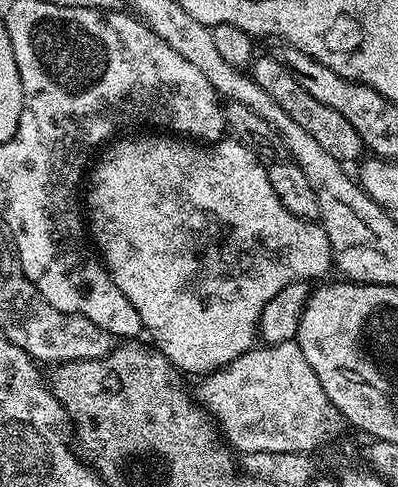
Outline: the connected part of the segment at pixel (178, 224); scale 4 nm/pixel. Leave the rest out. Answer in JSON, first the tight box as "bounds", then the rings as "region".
{"bounds":[87,132,333,376],"region":[[[143,132],[132,133],[135,134],[132,138],[116,137],[102,151],[102,154],[104,153],[103,159],[99,163],[97,163],[98,161],[94,163],[94,166],[96,165],[95,171],[93,171],[94,166],[90,171],[91,187],[87,190],[87,214],[91,217],[89,234],[106,265],[107,273],[111,275],[117,288],[121,288],[121,292],[127,297],[129,304],[133,304],[133,308],[137,308],[143,321],[144,331],[148,335],[151,333],[152,339],[150,338],[150,341],[154,343],[159,353],[166,356],[174,364],[175,369],[180,372],[188,370],[191,374],[206,376],[212,370],[228,366],[230,362],[237,360],[256,345],[261,312],[265,308],[265,304],[269,304],[269,300],[273,300],[277,289],[275,274],[279,274],[278,281],[280,283],[286,284],[307,282],[312,280],[311,278],[323,280],[328,277],[327,273],[332,273],[333,259],[329,236],[325,236],[325,228],[318,221],[298,218],[293,216],[293,212],[285,209],[281,200],[277,200],[277,192],[273,192],[273,184],[269,184],[267,166],[264,163],[259,163],[260,155],[256,151],[250,150],[245,144],[235,141],[234,138],[227,136],[218,142],[200,144],[195,140],[168,136],[163,132],[139,133]]]}

